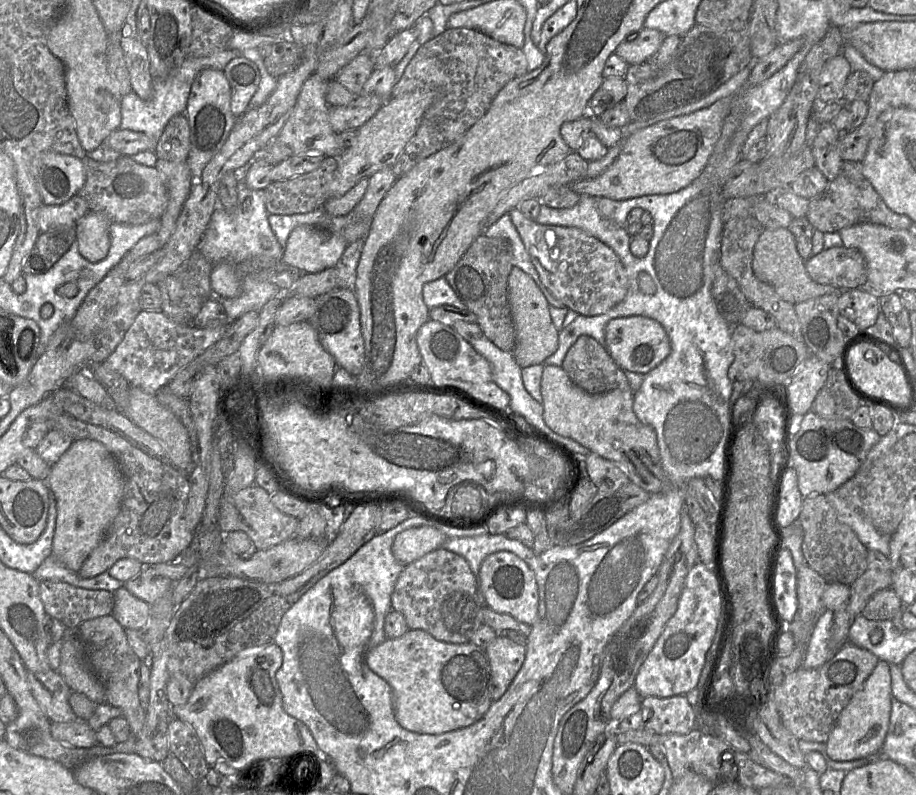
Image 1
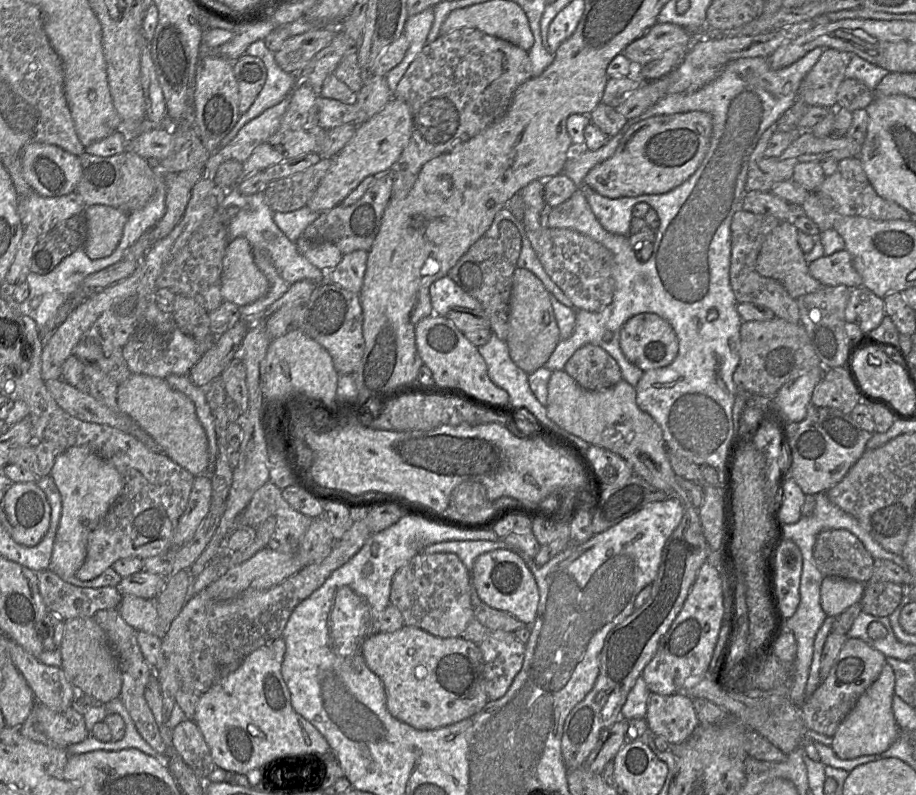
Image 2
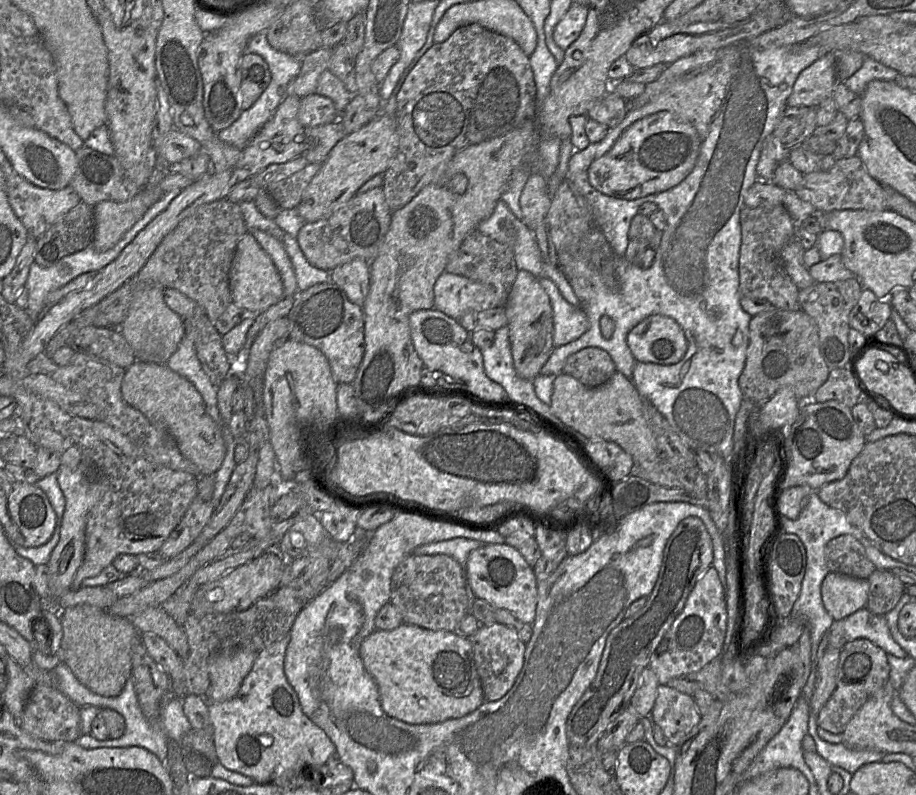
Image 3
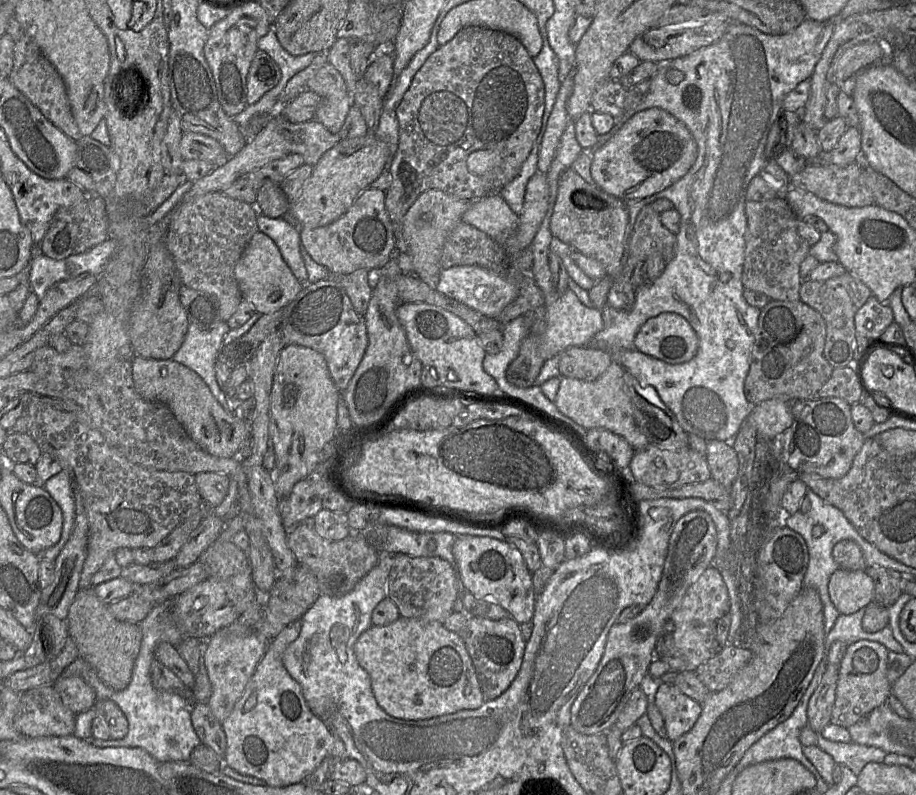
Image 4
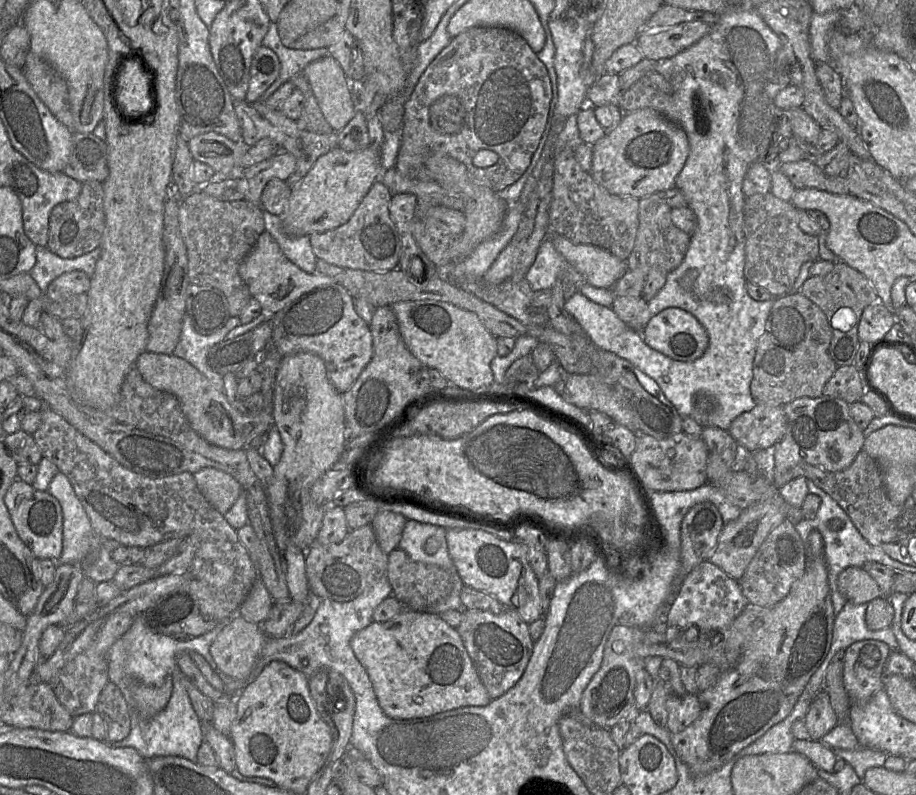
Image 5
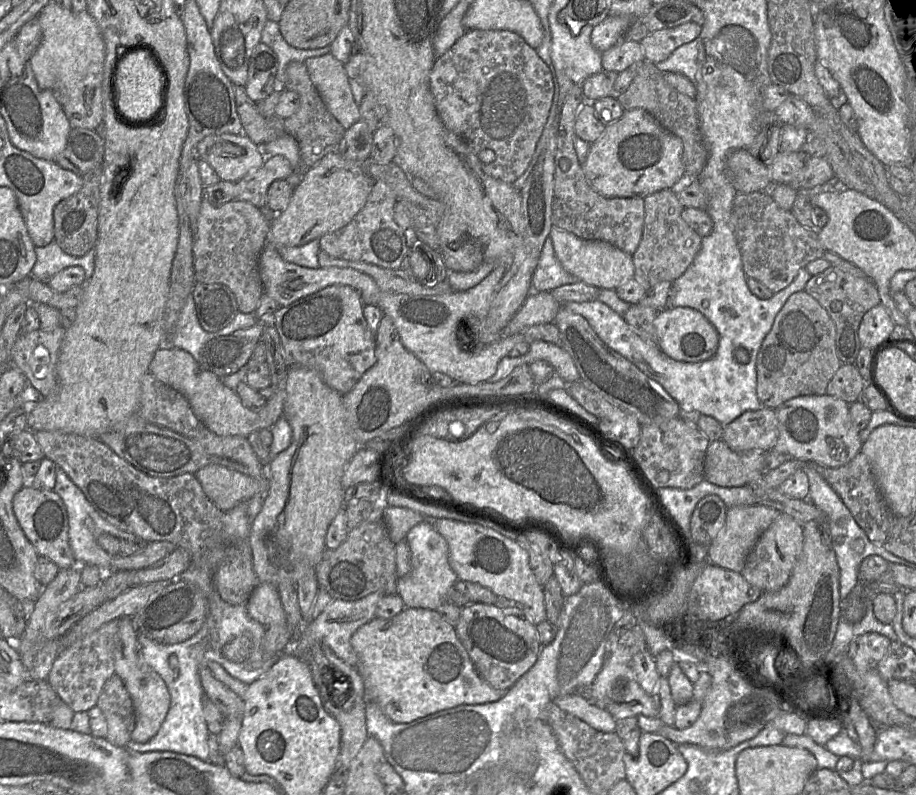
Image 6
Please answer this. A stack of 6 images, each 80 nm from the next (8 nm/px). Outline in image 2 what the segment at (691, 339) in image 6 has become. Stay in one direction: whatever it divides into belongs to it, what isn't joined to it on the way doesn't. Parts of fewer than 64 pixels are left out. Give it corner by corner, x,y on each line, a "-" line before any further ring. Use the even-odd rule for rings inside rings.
654,313
631,317
620,330
620,347
629,362
643,372
671,364
679,351
679,341
671,324

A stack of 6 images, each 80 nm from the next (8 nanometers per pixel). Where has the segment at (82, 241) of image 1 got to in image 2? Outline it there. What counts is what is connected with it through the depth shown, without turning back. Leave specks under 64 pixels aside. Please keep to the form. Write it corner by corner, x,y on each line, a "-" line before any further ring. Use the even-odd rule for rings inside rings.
96,204
86,206
83,212
87,223
87,237
83,249
92,259
109,256
117,247
128,213
111,206

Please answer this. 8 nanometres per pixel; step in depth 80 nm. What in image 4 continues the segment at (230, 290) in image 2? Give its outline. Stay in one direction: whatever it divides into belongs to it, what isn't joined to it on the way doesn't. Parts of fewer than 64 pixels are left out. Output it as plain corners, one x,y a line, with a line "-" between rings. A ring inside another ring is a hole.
256,232
247,243
234,268
243,300
250,302
257,313
270,314
283,310
306,284
300,282
285,260
276,243
263,232

